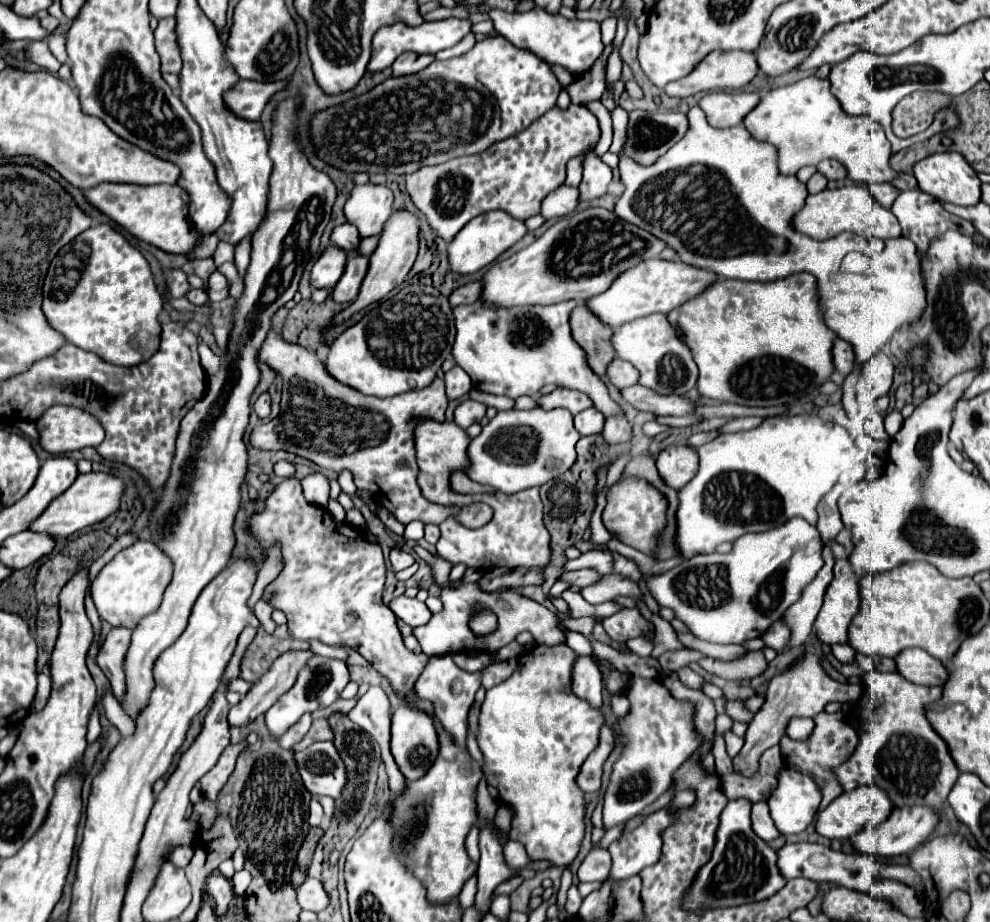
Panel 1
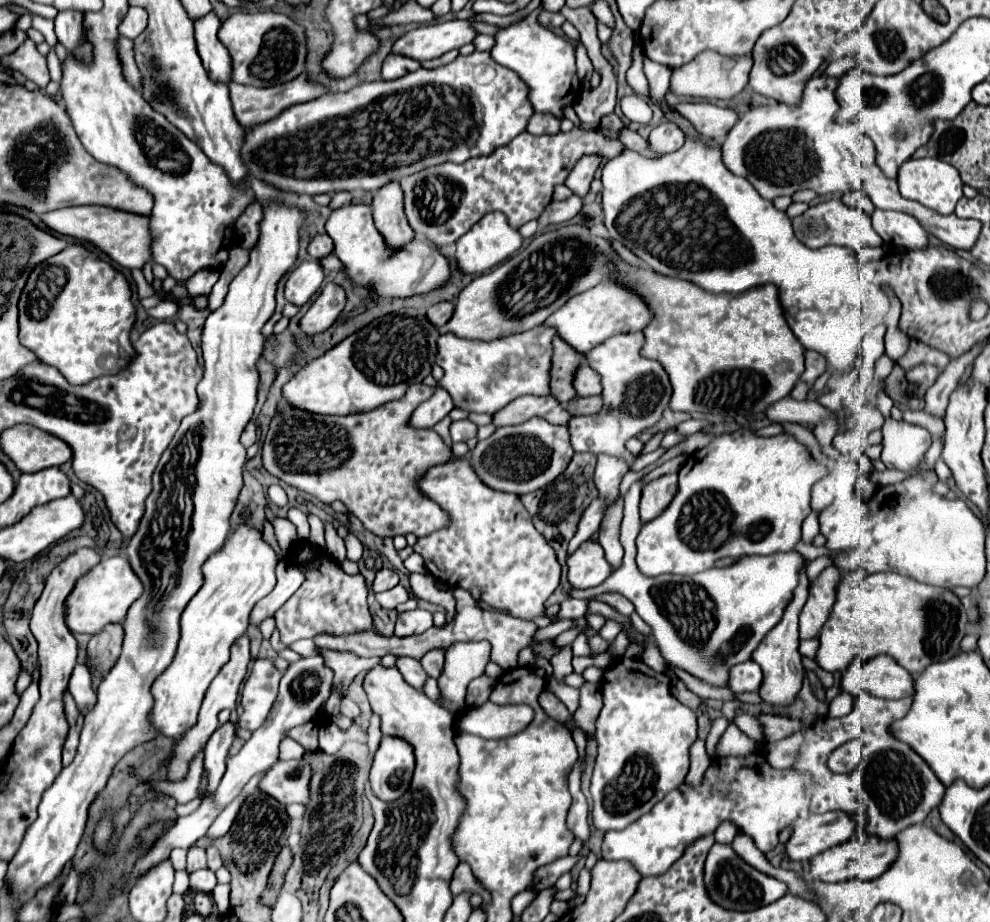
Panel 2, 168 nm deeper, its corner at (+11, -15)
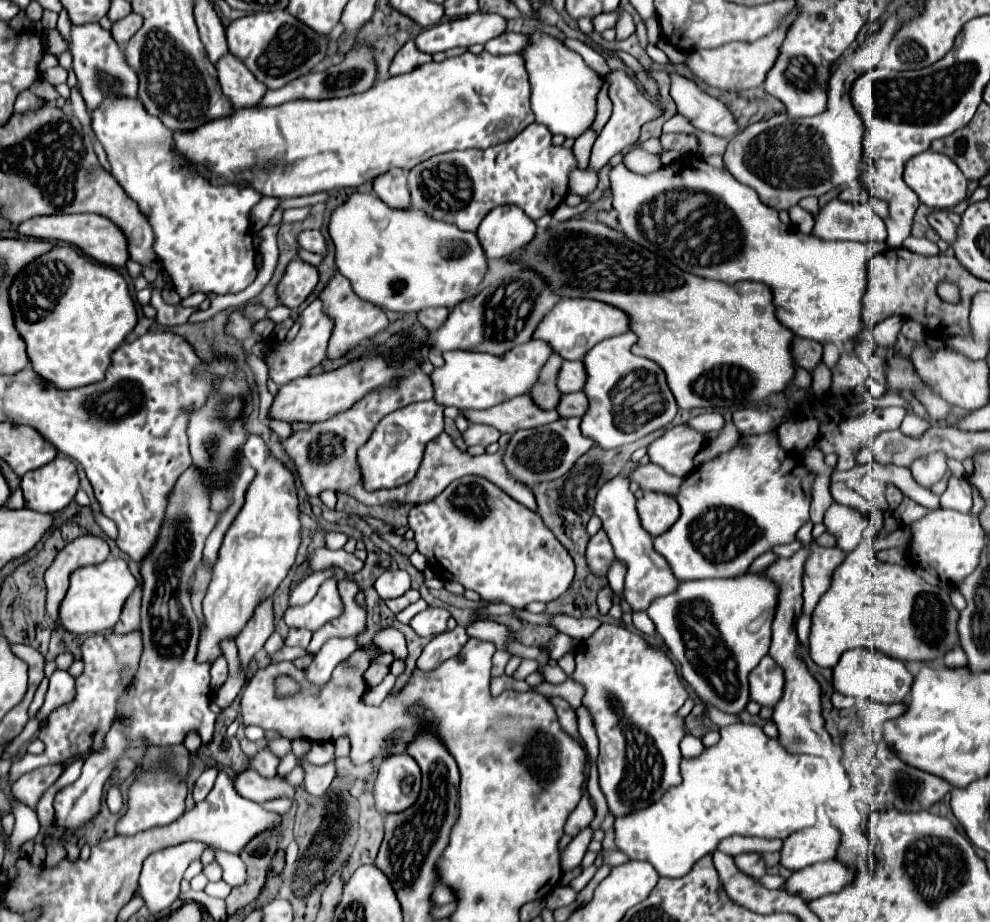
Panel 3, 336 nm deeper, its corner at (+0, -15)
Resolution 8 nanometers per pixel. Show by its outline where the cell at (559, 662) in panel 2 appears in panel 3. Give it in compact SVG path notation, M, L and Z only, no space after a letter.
M557 634L557 636L551 640L549 650L551 650L551 658L555 658L555 660L563 658L567 652L573 650L573 640L571 640L571 636L567 636L567 634Z

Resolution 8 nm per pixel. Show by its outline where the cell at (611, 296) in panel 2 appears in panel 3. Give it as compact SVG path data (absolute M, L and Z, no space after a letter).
M567 298L561 300L539 324L533 338L547 340L553 348L553 352L561 354L565 360L581 360L587 350L591 350L597 342L619 336L623 332L631 330L631 320L627 320L627 314L611 304L587 300L587 298Z

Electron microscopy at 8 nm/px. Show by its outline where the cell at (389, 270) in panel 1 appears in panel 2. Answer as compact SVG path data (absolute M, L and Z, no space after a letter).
M396 180L384 184L374 192L372 214L376 228L388 240L388 246L392 250L398 250L402 244L414 238L414 230L410 228L402 206L402 188Z

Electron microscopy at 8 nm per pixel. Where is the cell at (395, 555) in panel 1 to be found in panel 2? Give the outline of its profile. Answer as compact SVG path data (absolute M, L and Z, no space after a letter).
M382 568L376 572L376 578L374 578L374 584L372 584L372 590L374 594L378 592L386 592L390 588L394 588L398 584L398 574L394 570L388 570L388 568Z

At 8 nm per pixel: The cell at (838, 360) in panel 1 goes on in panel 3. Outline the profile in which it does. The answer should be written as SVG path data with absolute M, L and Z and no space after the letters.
M795 338L793 340L793 358L795 364L805 368L807 372L813 372L817 364L823 360L823 346L815 340L807 338Z

